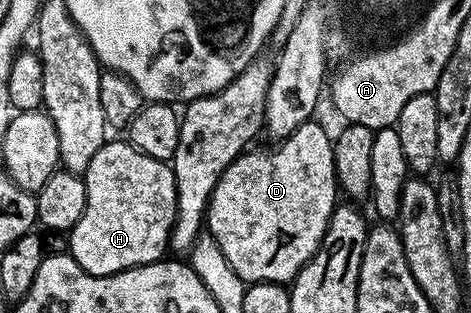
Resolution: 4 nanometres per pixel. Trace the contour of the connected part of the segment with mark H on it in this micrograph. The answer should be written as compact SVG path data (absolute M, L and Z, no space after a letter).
M129 141L111 142L104 142L103 147L93 153L93 161L89 161L89 169L85 173L85 213L81 213L81 221L77 221L75 228L69 232L69 253L77 265L90 275L116 275L130 267L160 262L169 251L167 242L177 209L177 189L170 166L164 160L141 153Z

